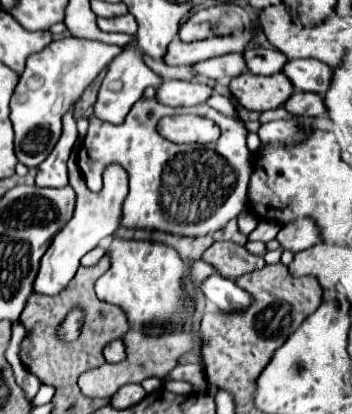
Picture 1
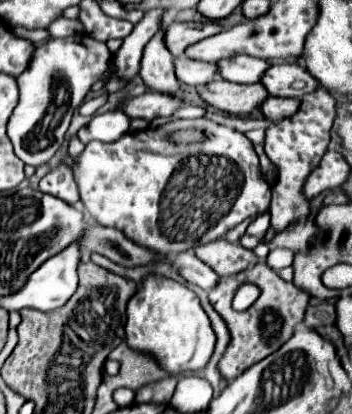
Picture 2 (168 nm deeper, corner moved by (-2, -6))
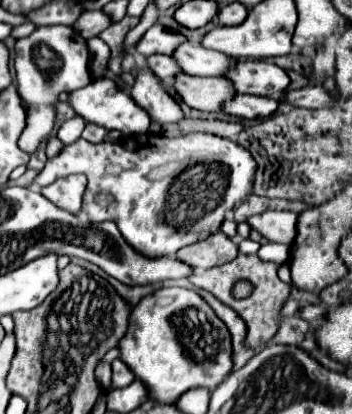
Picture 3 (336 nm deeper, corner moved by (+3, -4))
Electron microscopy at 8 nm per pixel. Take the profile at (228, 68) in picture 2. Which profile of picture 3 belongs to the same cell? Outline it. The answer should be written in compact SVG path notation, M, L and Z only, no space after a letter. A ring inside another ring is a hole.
M183 42L173 58L177 58L181 70L191 76L225 76L233 70L235 62L227 54L219 54L217 50L207 50L191 42Z

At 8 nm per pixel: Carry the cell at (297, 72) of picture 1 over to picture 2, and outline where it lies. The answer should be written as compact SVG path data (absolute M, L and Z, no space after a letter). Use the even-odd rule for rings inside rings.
M276 64L270 66L260 82L268 96L282 96L282 98L294 98L300 100L304 94L312 92L318 82L308 74L306 68L296 64Z

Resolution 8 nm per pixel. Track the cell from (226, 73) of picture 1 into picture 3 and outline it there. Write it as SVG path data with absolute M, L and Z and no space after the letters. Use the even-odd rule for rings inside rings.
M153 54L147 58L147 64L161 80L173 80L177 74L181 74L181 68L173 56Z

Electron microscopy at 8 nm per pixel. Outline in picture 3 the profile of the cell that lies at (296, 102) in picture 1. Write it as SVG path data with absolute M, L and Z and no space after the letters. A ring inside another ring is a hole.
M235 94L231 102L225 104L225 112L237 116L237 118L247 118L247 120L255 120L255 118L265 118L271 116L279 110L279 100L275 98L253 98L247 94Z

